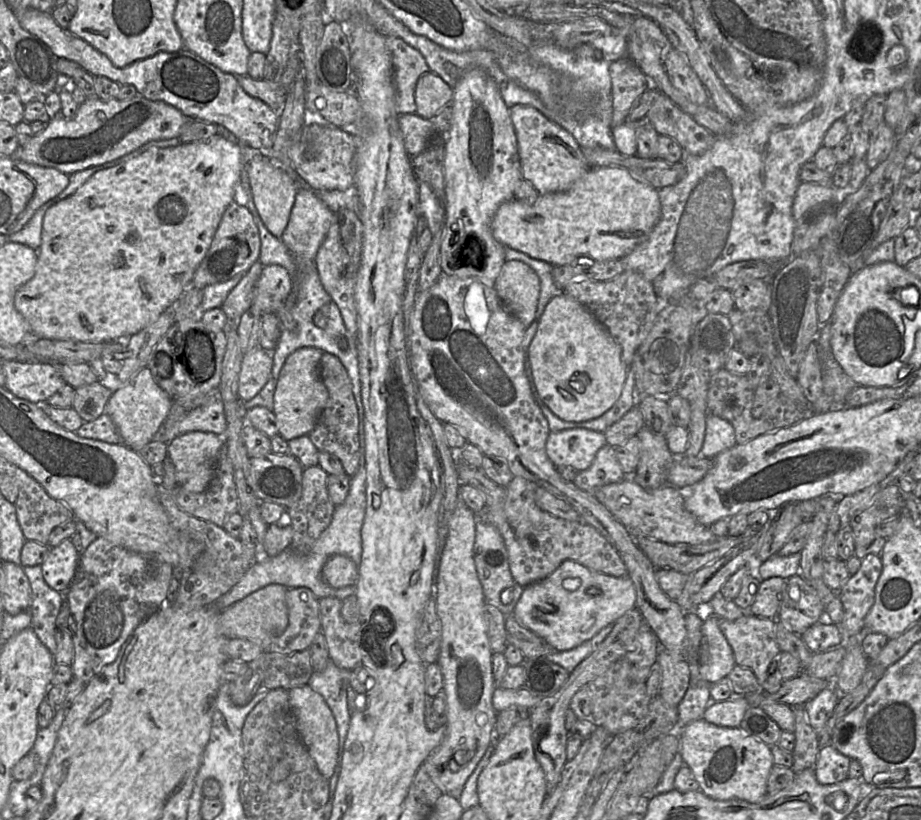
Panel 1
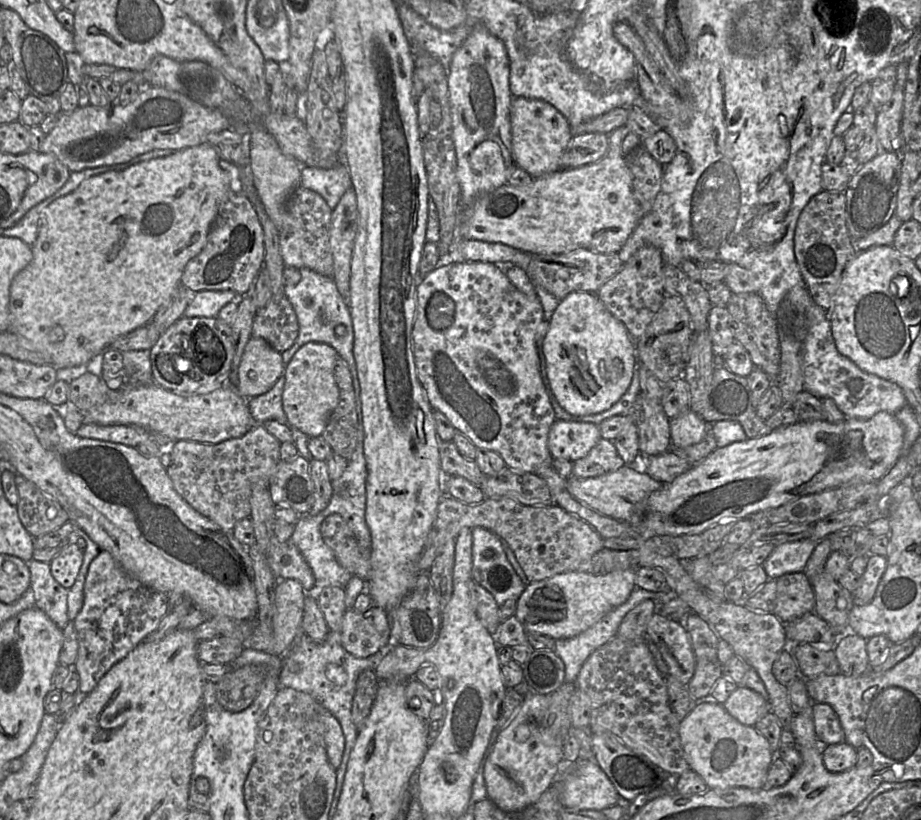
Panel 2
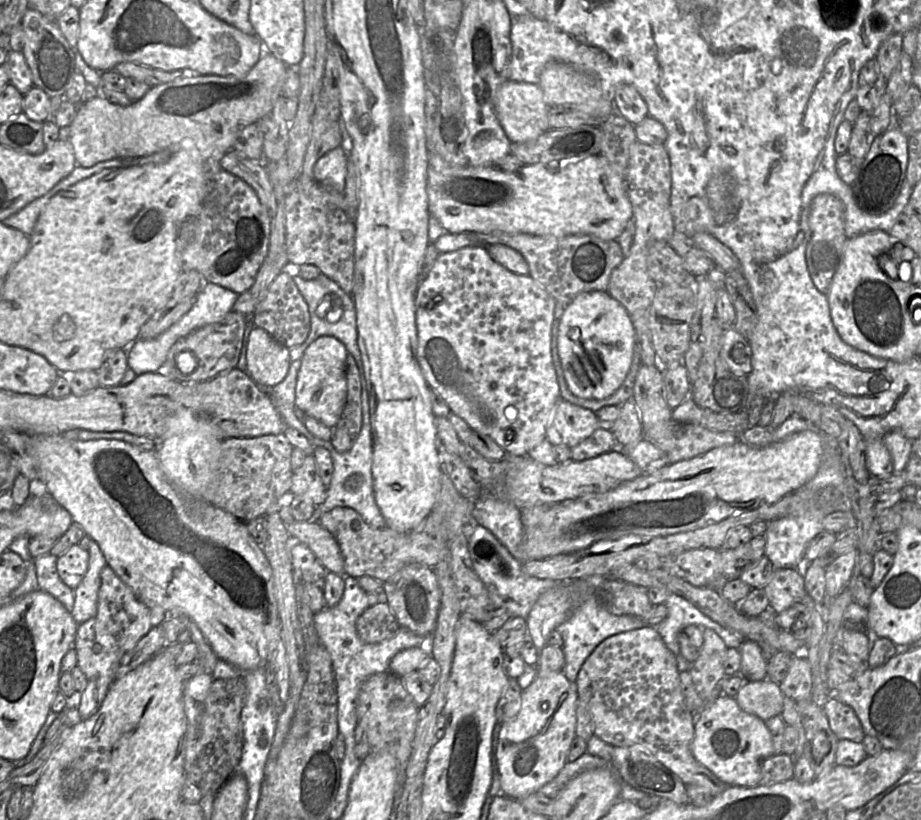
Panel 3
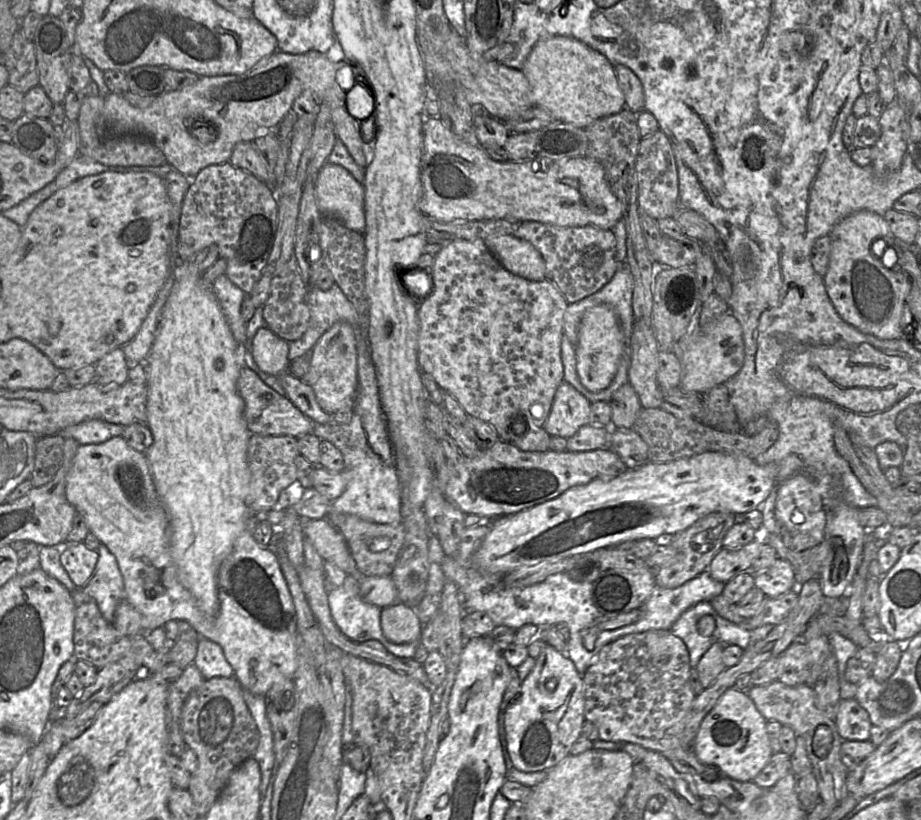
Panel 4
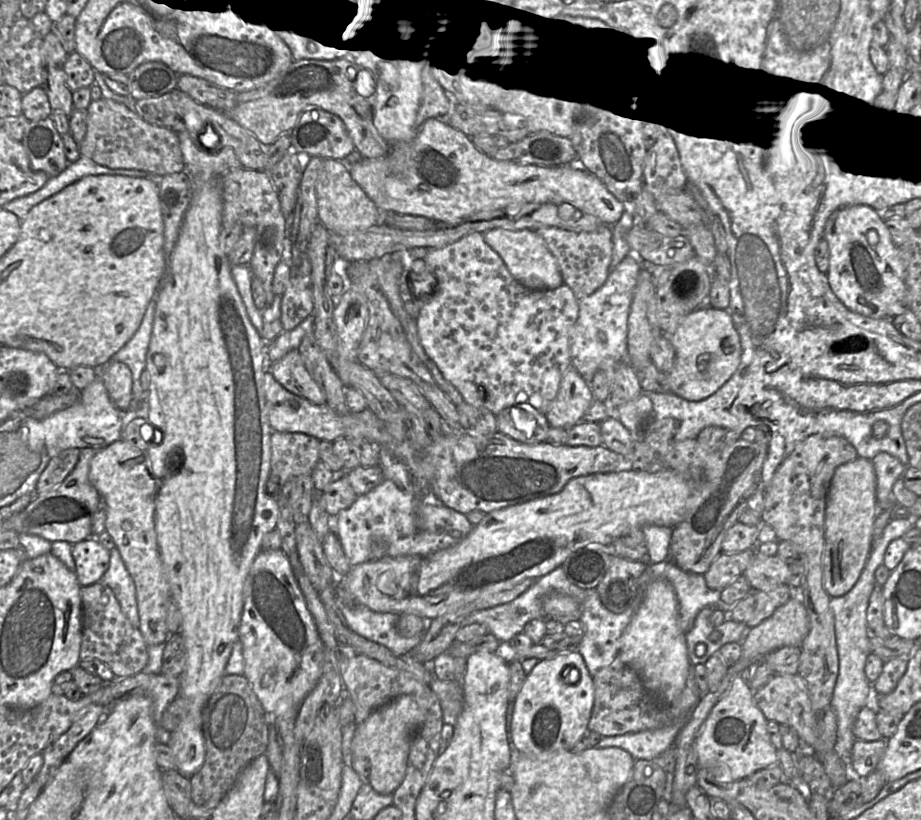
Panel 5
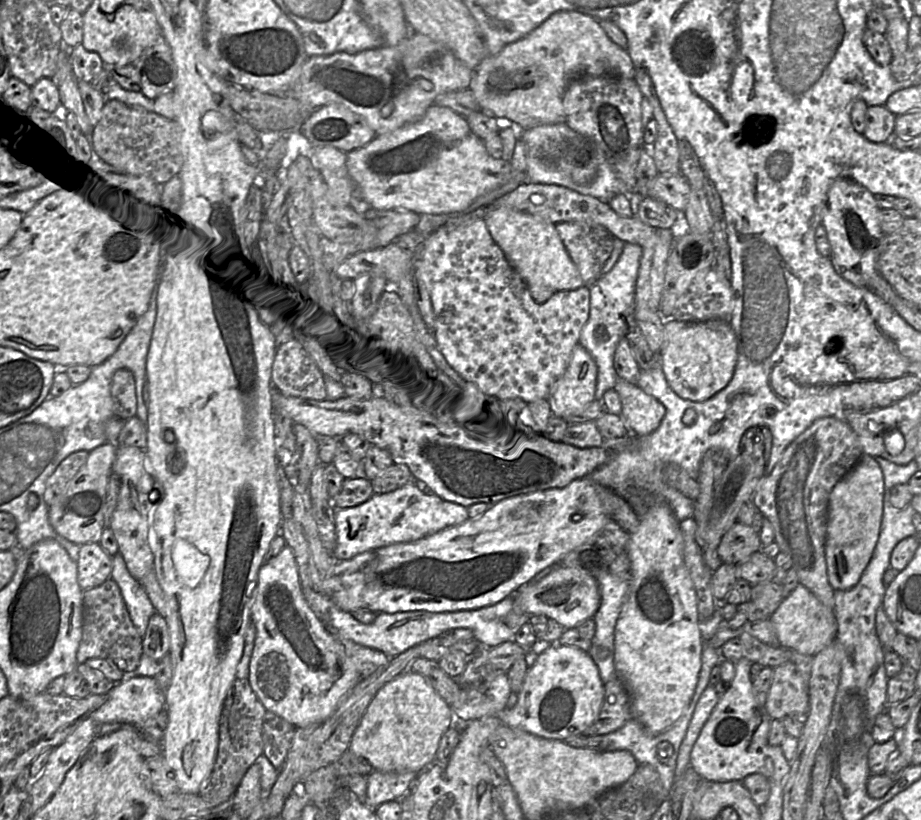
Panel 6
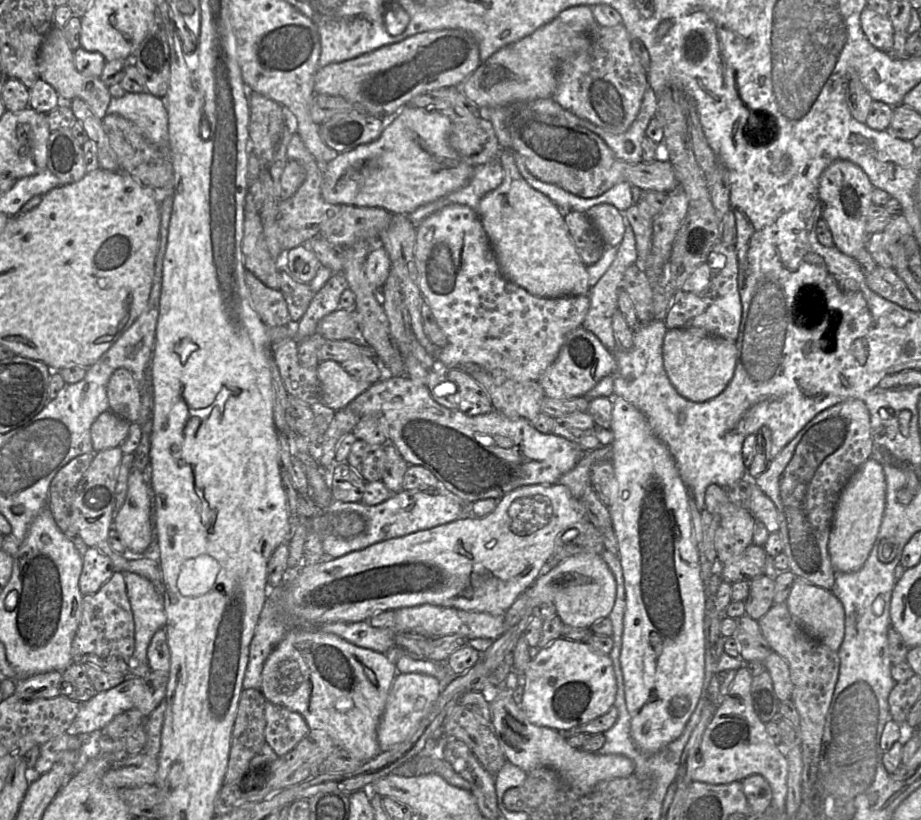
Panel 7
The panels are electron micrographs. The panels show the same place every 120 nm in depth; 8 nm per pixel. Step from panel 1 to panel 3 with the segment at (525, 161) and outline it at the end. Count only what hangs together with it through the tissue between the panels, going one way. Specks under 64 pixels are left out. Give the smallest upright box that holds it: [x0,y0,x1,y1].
[494,80,550,143]

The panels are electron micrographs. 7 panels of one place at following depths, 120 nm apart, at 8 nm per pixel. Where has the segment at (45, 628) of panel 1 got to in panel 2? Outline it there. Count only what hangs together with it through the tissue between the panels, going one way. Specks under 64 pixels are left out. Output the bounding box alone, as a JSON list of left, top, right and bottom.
[25,560,69,629]

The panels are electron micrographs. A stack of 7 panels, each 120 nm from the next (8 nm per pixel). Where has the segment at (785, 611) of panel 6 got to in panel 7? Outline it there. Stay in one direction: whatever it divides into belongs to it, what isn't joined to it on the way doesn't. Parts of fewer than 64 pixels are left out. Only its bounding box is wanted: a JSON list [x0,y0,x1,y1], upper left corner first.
[785,576,845,651]

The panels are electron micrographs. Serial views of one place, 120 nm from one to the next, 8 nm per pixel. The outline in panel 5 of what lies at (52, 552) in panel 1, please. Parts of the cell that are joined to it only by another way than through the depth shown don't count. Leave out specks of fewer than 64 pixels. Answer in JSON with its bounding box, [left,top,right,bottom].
[72,537,110,586]

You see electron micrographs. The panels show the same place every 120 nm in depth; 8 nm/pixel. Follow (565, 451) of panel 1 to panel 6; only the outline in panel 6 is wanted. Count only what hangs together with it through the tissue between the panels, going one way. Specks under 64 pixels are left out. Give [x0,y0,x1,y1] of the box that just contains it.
[547,343,597,419]

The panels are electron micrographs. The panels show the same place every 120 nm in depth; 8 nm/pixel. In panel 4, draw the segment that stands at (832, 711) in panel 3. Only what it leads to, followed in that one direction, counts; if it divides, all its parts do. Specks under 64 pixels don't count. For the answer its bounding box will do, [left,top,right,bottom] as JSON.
[835,699,872,741]

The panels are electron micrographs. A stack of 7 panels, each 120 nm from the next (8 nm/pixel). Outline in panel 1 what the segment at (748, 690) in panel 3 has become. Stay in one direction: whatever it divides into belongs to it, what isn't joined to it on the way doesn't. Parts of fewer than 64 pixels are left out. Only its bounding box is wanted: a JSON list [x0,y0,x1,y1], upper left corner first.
[702,694,750,728]

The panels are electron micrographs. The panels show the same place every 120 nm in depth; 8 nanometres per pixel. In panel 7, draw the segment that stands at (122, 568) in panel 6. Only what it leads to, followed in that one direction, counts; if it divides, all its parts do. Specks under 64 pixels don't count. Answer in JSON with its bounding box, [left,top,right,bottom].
[122,572,166,664]

